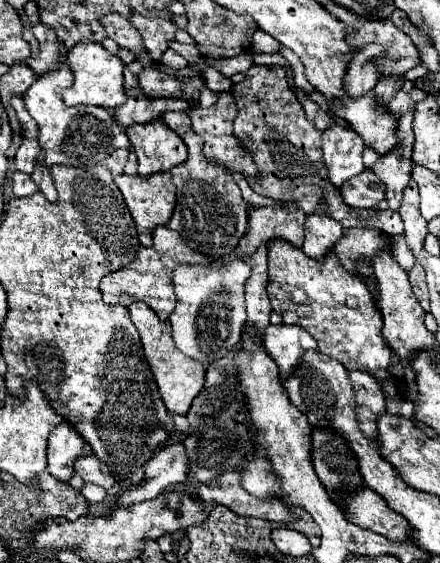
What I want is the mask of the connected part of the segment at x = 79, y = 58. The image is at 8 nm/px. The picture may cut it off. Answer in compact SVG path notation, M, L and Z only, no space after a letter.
M80 41L76 47L72 47L66 55L70 67L72 67L72 75L74 75L74 83L70 89L64 91L64 103L66 105L98 105L98 107L106 107L106 109L116 109L118 105L122 105L126 101L126 93L124 93L124 75L122 69L124 65L120 63L120 59L116 55L112 55L108 49L102 47L102 43L92 43L92 41Z

